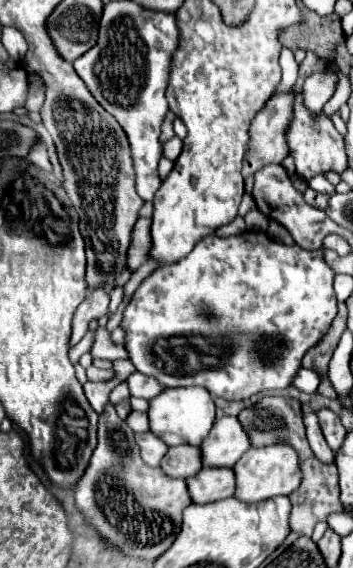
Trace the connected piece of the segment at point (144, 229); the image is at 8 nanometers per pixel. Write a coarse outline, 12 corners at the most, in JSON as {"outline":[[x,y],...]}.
{"outline":[[150,219],[132,229],[126,267],[136,271],[150,249]]}

